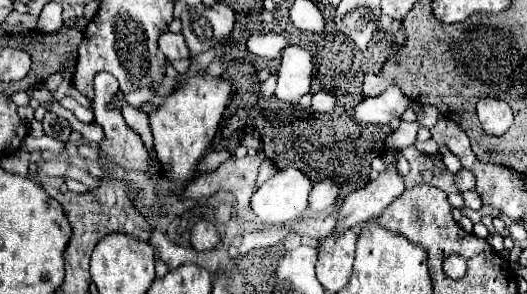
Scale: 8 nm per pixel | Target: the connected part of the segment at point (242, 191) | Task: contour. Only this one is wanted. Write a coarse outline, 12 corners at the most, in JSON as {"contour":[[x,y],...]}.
{"contour":[[230,158],[200,174],[181,196],[198,200],[232,192],[242,210],[256,190],[262,160]]}

